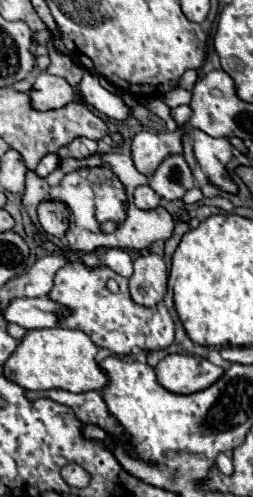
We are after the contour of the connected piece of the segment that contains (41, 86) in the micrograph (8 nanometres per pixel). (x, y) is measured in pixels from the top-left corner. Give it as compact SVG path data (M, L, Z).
M42 72L36 78L30 96L32 96L32 106L36 110L54 110L74 100L74 88L66 82L66 78Z

